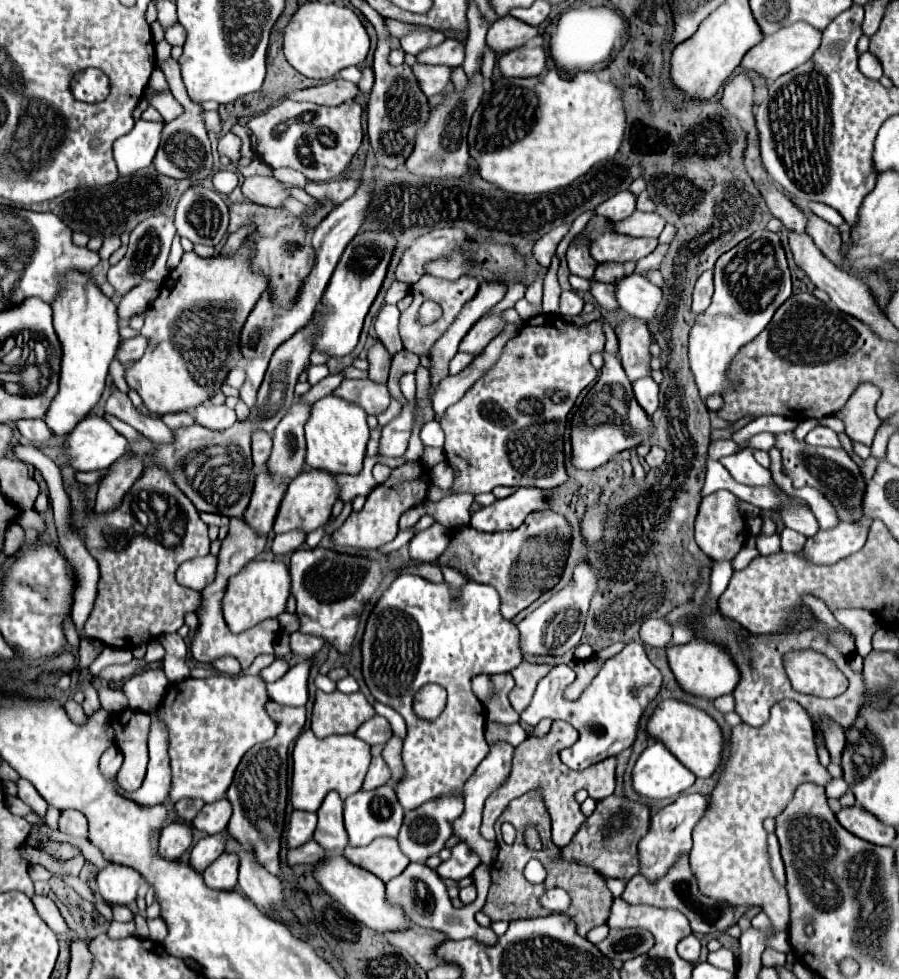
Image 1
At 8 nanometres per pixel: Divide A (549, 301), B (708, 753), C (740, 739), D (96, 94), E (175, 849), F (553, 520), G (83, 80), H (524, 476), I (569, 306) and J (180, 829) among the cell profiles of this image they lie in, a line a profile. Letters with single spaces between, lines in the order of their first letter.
A
B
C
D G
E J
F
H
I

